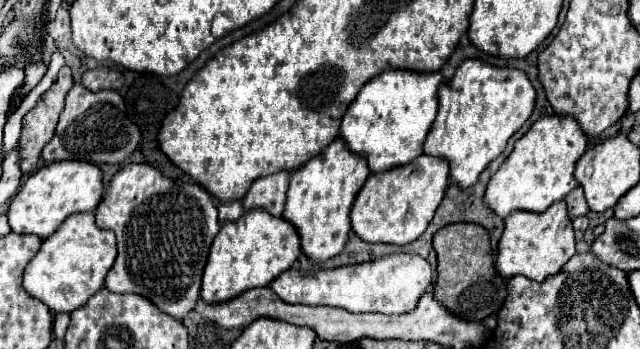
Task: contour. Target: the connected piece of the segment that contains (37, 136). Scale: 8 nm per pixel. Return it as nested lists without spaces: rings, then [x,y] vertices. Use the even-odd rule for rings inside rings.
[[[63,67],[55,85],[41,97],[41,101],[23,117],[23,131],[19,139],[19,167],[23,175],[35,173],[43,147],[51,141],[55,133],[57,119],[63,111],[63,101],[67,91],[73,87],[71,69]]]

